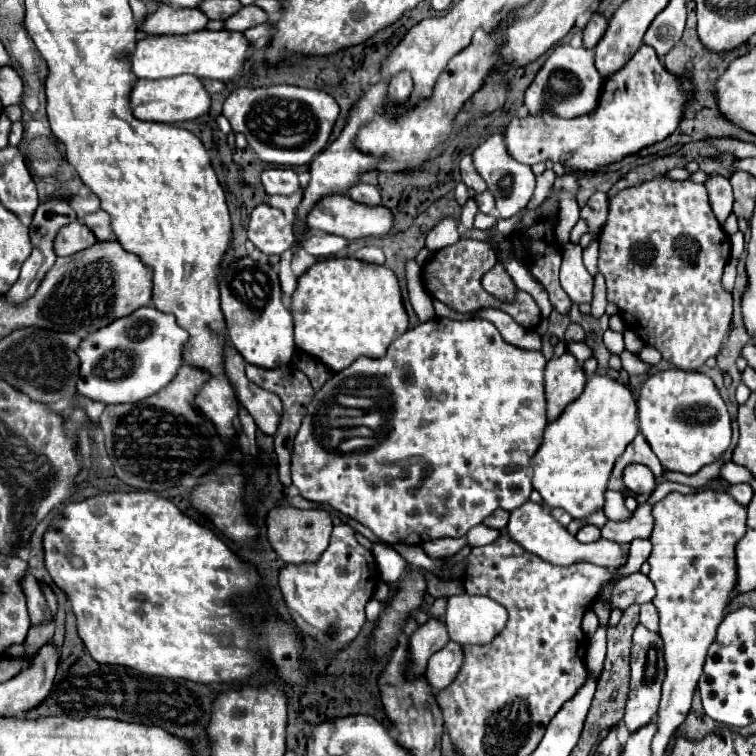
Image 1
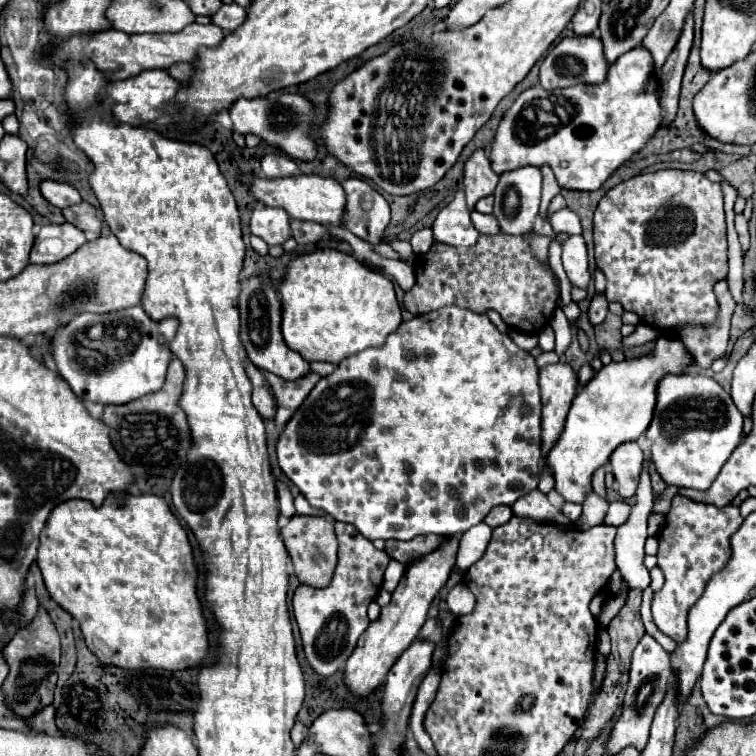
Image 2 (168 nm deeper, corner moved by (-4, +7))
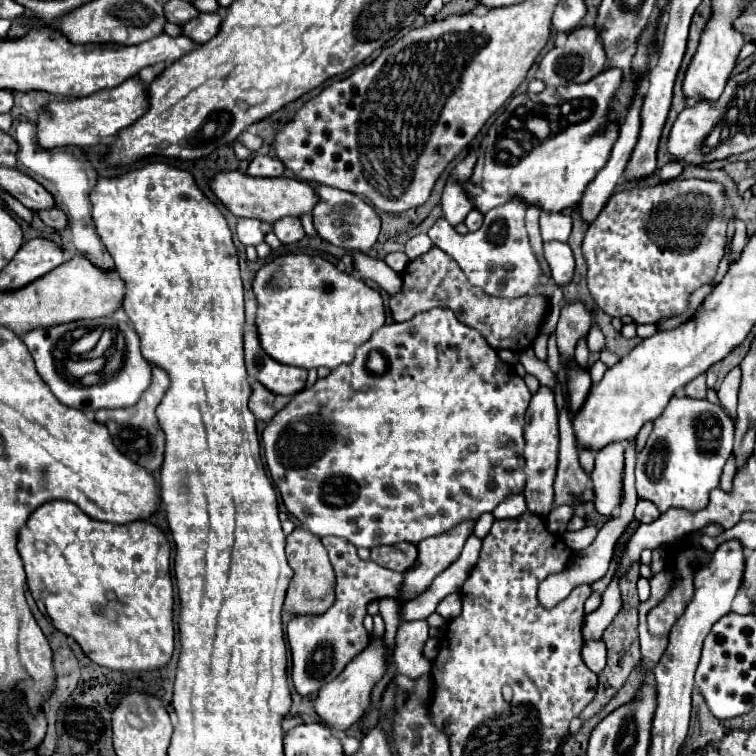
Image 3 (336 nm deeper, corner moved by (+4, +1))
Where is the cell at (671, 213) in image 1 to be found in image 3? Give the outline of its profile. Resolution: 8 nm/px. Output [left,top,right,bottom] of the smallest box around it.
[584,179,734,323]

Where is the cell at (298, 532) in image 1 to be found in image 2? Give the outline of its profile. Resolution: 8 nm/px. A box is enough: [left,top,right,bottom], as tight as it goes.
[280,515,336,587]

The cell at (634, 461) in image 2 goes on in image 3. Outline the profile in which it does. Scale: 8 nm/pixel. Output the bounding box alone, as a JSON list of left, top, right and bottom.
[590,443,624,517]

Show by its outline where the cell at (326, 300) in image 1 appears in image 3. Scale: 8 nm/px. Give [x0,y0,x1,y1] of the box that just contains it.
[252,255,384,369]

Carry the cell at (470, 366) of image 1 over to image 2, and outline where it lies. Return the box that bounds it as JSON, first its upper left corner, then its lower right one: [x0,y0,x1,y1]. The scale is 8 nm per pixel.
[278,305,542,541]

